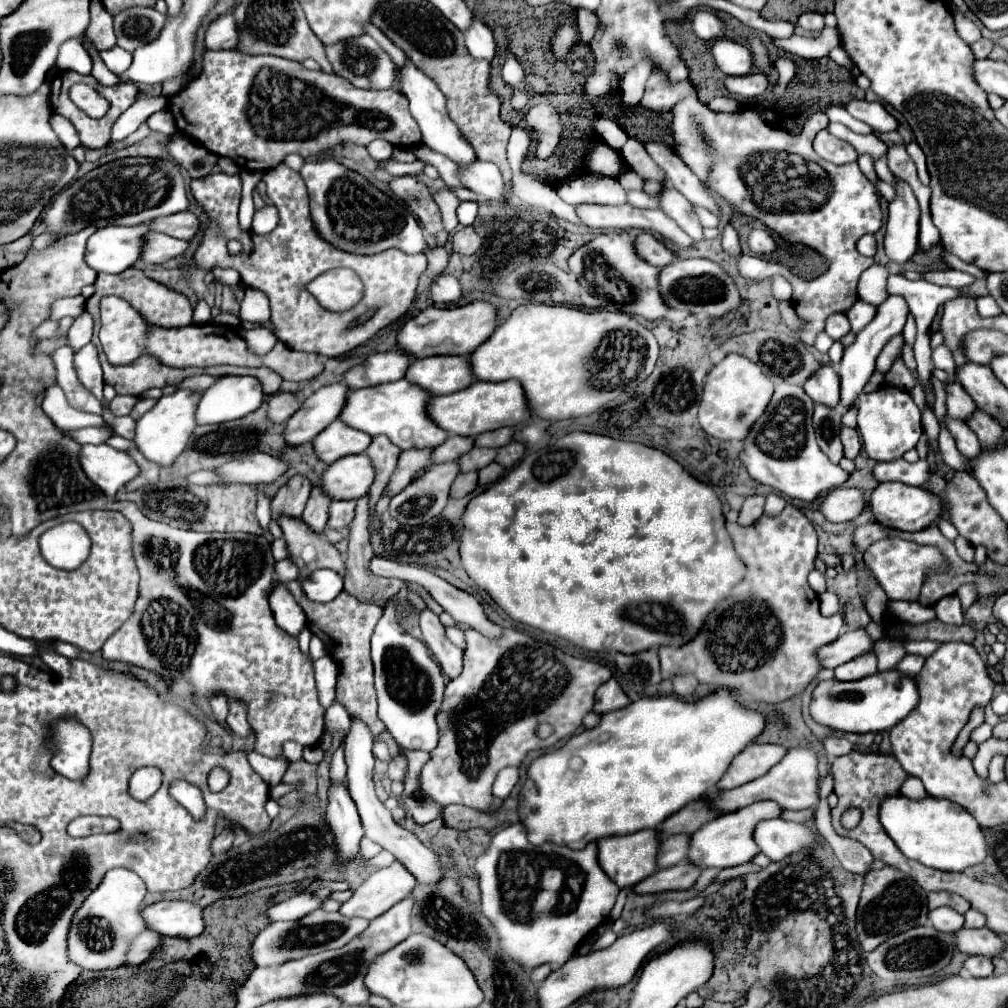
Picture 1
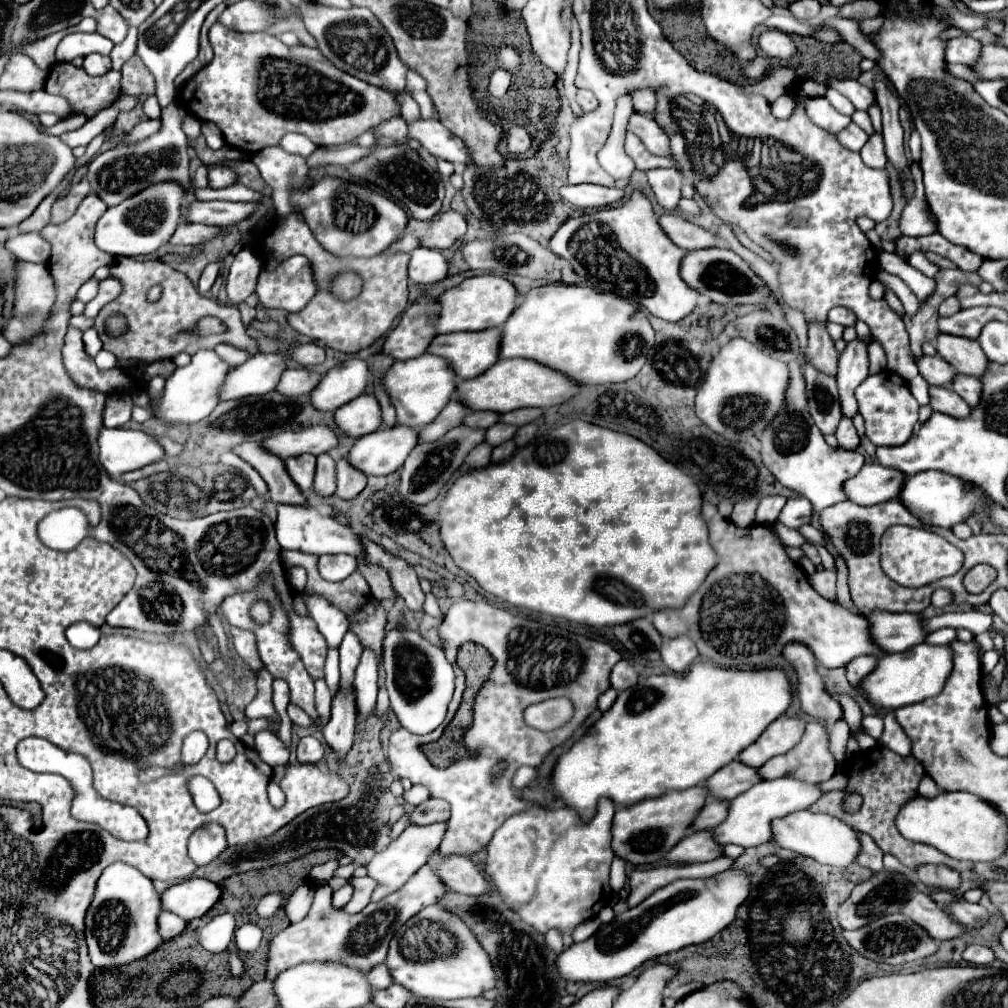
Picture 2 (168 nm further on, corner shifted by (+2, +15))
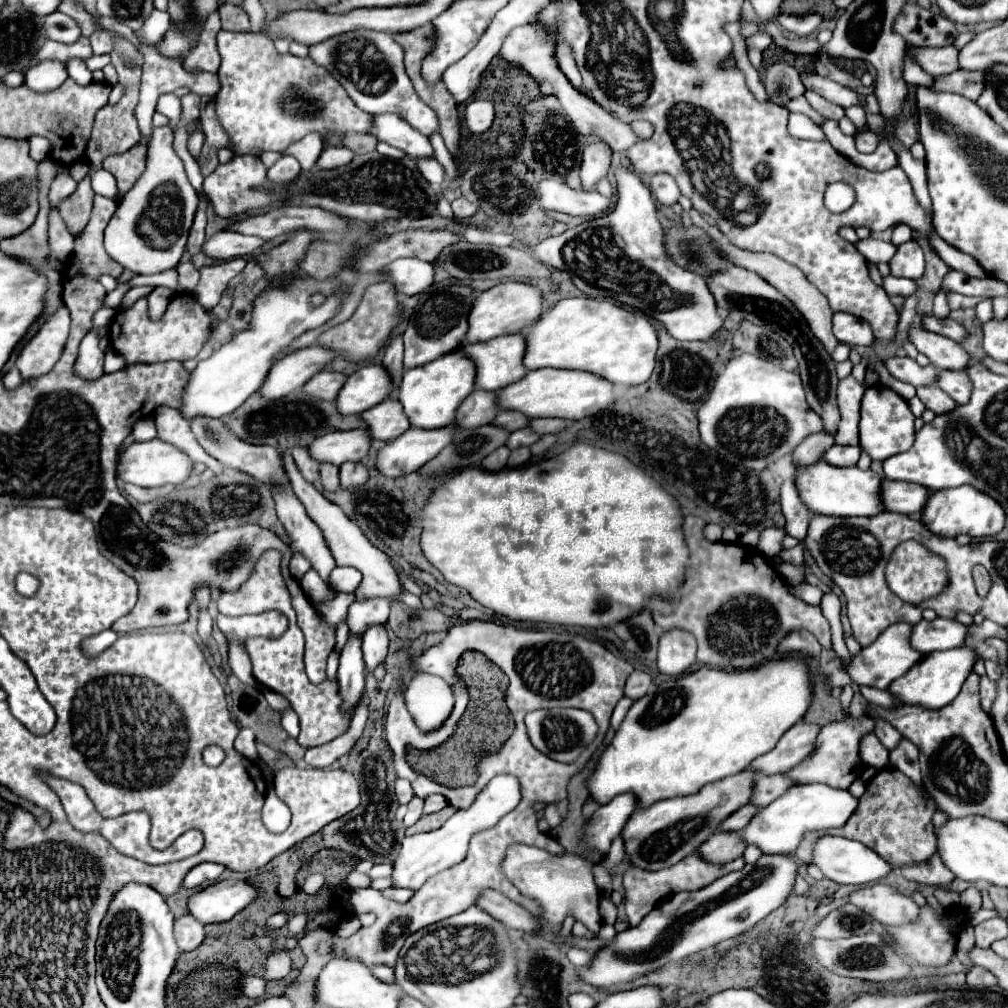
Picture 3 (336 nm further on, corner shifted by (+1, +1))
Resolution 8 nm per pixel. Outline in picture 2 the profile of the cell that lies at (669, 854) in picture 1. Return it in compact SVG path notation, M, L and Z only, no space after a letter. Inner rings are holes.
M707 801L707 805L697 815L693 829L713 829L715 825L719 825L719 821L727 817L727 809L729 801Z

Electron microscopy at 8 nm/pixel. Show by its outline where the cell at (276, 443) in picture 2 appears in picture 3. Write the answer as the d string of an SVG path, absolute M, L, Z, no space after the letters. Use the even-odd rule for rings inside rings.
M368 429L356 431L330 431L318 439L314 439L306 451L314 461L332 463L340 467L346 461L360 461L370 445Z

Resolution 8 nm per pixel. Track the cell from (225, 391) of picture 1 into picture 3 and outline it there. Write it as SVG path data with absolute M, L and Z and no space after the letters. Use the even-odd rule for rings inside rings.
M306 347L294 351L272 365L258 393L268 401L282 399L284 395L300 389L314 373L318 373L334 357L336 353L322 347Z

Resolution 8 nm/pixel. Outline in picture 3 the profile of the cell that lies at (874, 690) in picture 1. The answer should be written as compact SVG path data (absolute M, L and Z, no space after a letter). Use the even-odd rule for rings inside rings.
M968 647L936 651L932 655L922 657L920 663L916 663L906 675L892 681L888 687L888 693L894 695L896 699L900 699L902 705L920 705L922 709L942 709L944 705L948 705L956 699L956 695L960 693L960 687L966 681L968 673L972 671L976 659L978 659L978 655L974 653L974 649L968 649Z

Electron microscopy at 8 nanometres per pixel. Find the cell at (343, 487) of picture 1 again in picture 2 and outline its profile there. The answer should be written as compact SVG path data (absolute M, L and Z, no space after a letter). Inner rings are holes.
M397 423L357 439L347 459L367 475L389 475L403 467L417 439L419 431Z

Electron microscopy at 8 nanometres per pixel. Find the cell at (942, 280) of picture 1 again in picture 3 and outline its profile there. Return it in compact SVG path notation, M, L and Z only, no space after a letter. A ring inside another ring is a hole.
M914 239L900 245L890 261L890 269L894 277L920 279L924 275L924 253L920 245Z

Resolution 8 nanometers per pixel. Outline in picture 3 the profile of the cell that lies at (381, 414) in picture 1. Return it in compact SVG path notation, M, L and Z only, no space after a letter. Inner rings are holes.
M460 351L442 355L440 359L428 365L406 369L404 379L400 383L400 403L410 425L418 429L440 429L448 427L448 423L452 425L456 407L466 399L468 393L474 391L472 379L474 379L472 363L468 363L468 359L460 355Z

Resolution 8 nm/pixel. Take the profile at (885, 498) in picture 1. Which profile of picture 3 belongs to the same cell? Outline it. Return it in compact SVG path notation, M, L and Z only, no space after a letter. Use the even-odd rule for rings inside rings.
M960 485L952 489L940 489L932 491L928 495L928 501L922 509L922 523L940 537L958 537L958 535L970 535L970 537L994 537L1002 531L1006 521L1006 515L1002 507L982 491L976 491L974 487Z

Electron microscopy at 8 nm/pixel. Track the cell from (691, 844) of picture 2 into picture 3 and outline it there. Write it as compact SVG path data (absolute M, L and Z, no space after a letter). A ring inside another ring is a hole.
M716 833L698 847L698 855L712 865L724 865L724 863L730 863L732 859L740 859L744 849L746 845L738 833L732 833L732 835Z

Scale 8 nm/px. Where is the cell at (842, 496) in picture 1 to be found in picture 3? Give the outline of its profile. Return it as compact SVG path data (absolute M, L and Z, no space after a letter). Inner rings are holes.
M884 479L882 489L880 489L880 503L884 511L910 515L910 513L922 511L928 493L930 491L926 487L920 487L916 483Z

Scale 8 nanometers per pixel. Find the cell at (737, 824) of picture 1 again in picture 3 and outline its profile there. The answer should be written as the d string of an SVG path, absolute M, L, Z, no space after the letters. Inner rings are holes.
M822 783L792 785L784 795L760 809L760 813L756 813L752 821L740 831L740 837L746 845L756 845L764 855L786 855L798 847L806 831L826 831L844 825L856 809L856 803L858 799L854 799L844 789L832 789Z

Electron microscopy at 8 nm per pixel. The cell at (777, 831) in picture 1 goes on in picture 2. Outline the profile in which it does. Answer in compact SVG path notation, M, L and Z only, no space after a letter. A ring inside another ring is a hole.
M797 811L797 813L791 813L789 817L775 819L773 821L773 833L775 833L773 839L783 849L791 849L799 855L811 857L811 859L819 861L821 865L849 867L851 863L855 863L855 859L861 851L857 831L851 829L847 823L831 817L831 815L817 815L817 813L811 813L811 811Z

